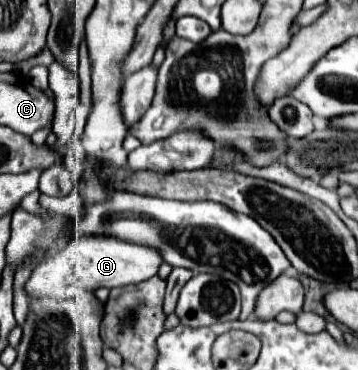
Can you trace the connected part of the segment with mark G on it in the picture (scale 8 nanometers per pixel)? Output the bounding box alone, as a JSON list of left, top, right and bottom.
[25,237,163,299]

